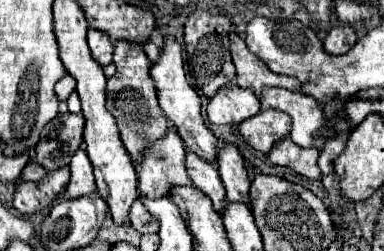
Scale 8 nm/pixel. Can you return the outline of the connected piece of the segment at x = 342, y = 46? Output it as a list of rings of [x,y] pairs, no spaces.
[[[339,24],[329,30],[329,34],[323,40],[323,46],[325,46],[325,52],[329,54],[343,55],[353,48],[355,42],[357,42],[355,30],[349,24]]]

